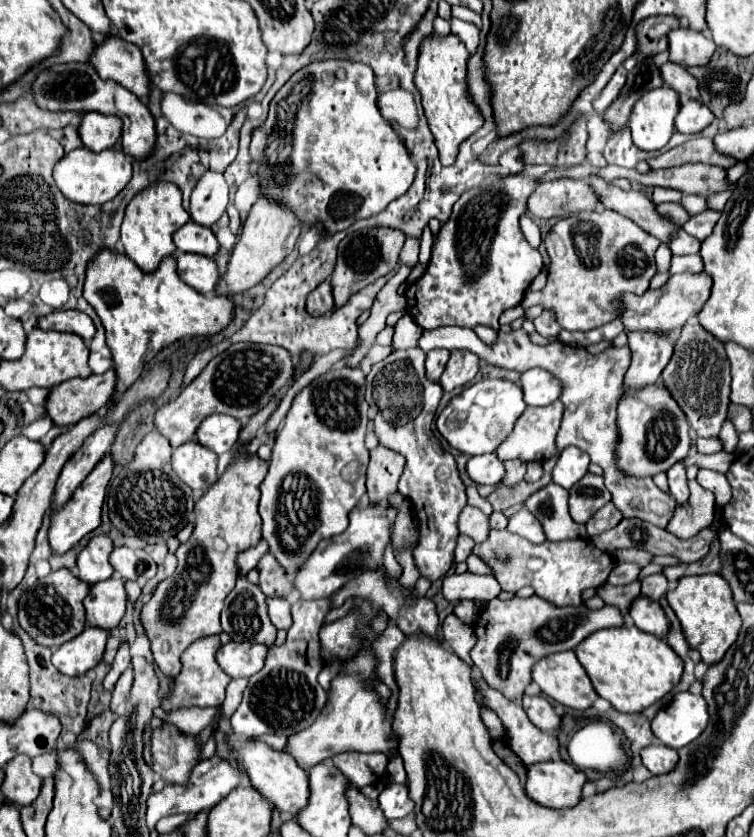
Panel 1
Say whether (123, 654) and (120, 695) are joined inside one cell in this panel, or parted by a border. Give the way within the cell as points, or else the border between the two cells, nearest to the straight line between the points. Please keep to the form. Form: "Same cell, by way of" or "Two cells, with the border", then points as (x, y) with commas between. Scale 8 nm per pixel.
Two cells, with the border (112, 693), (121, 674), (131, 667)

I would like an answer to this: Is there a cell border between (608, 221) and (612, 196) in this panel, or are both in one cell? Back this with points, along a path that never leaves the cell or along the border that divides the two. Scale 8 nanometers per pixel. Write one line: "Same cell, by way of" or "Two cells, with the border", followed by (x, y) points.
Two cells, with the border (601, 207), (606, 209), (606, 211), (615, 211), (622, 214), (625, 218), (635, 222), (645, 232), (656, 236), (660, 240)

